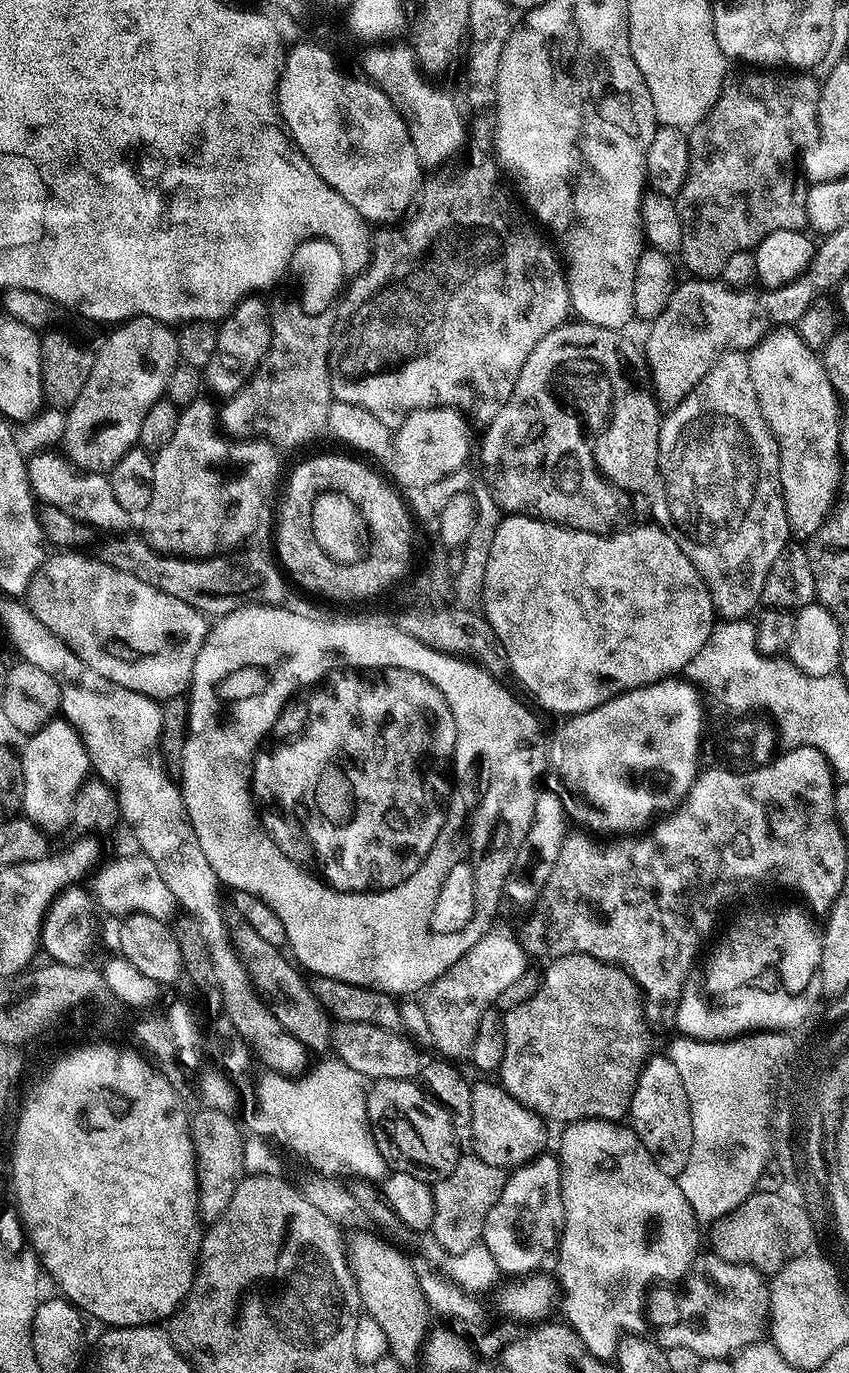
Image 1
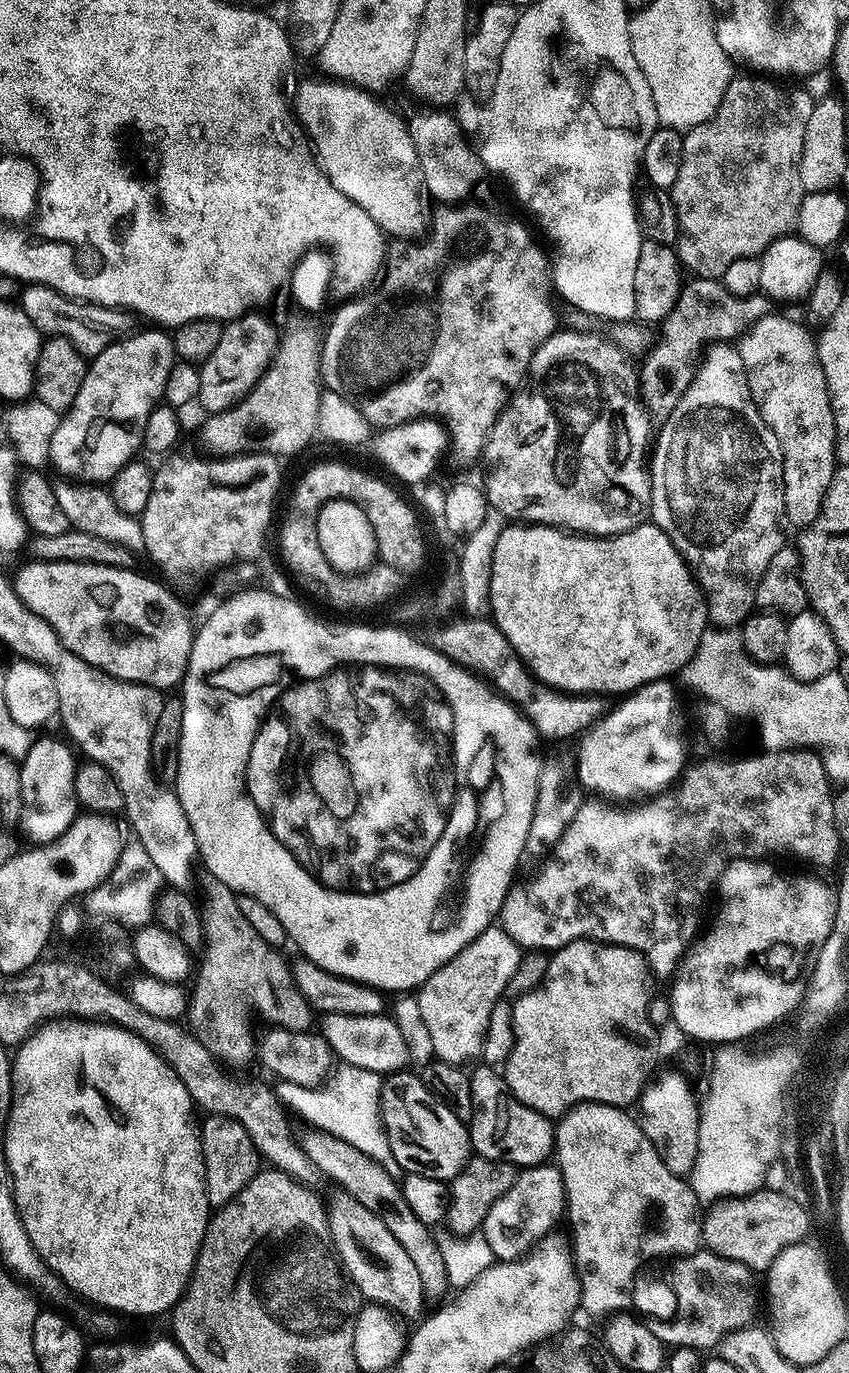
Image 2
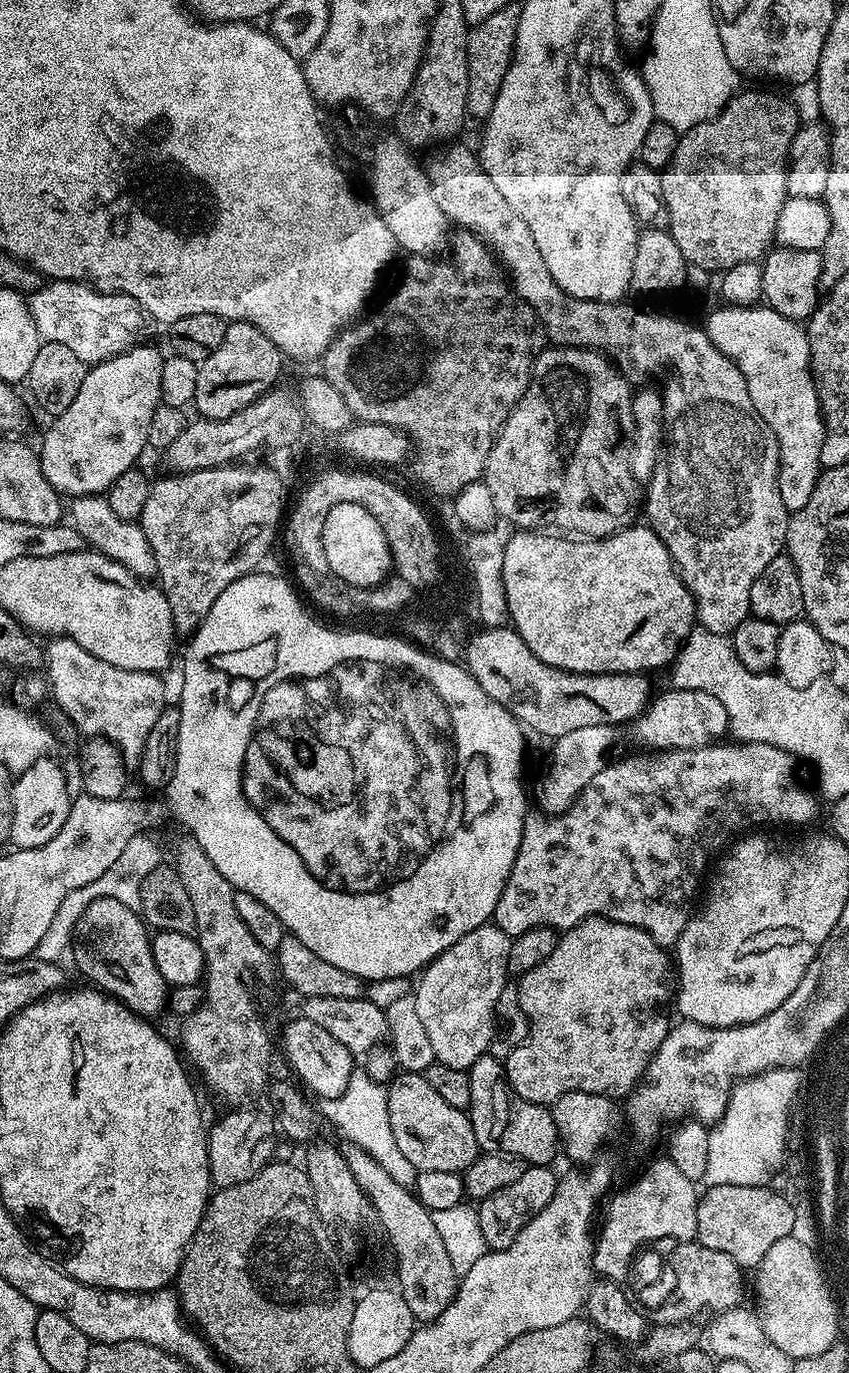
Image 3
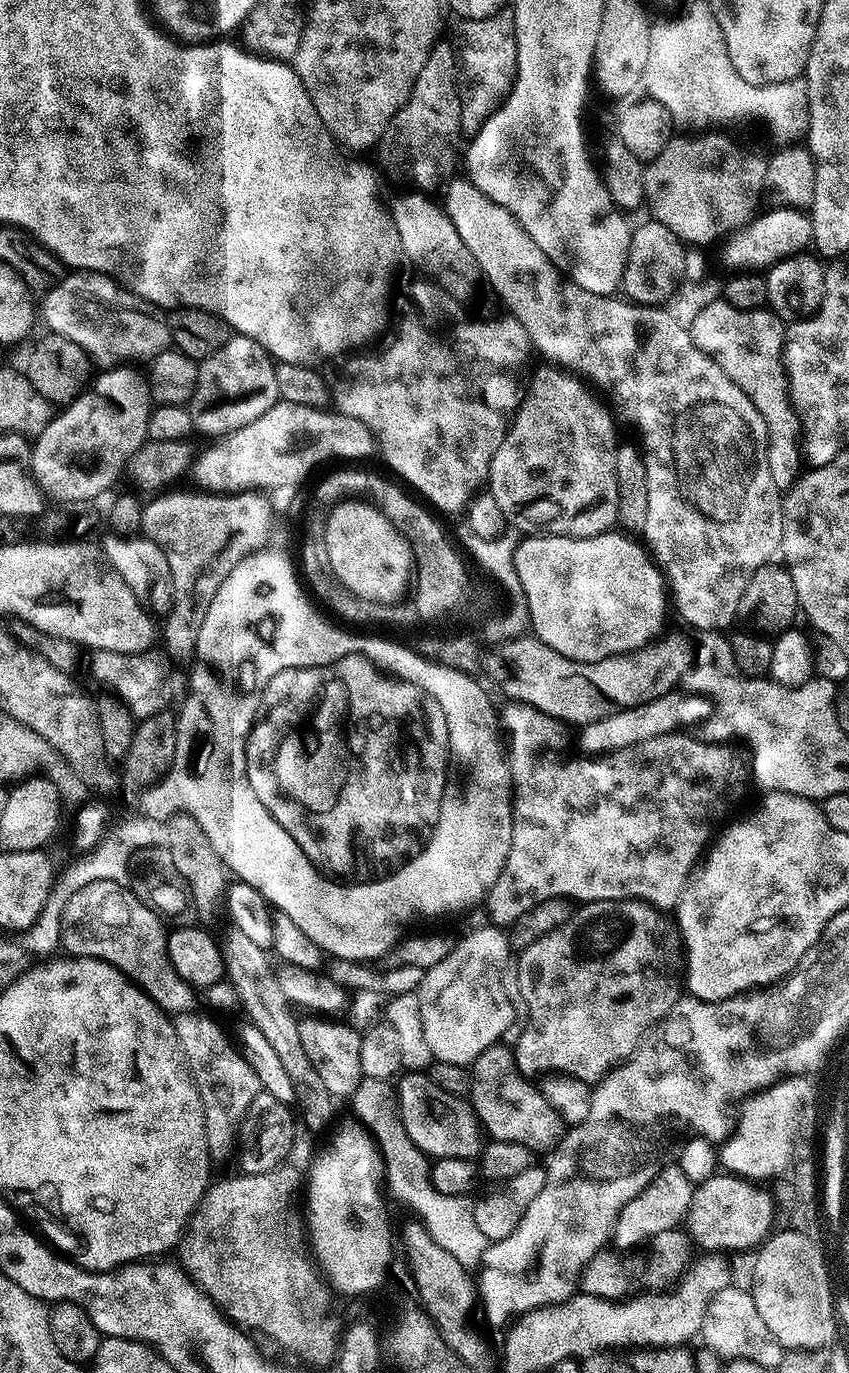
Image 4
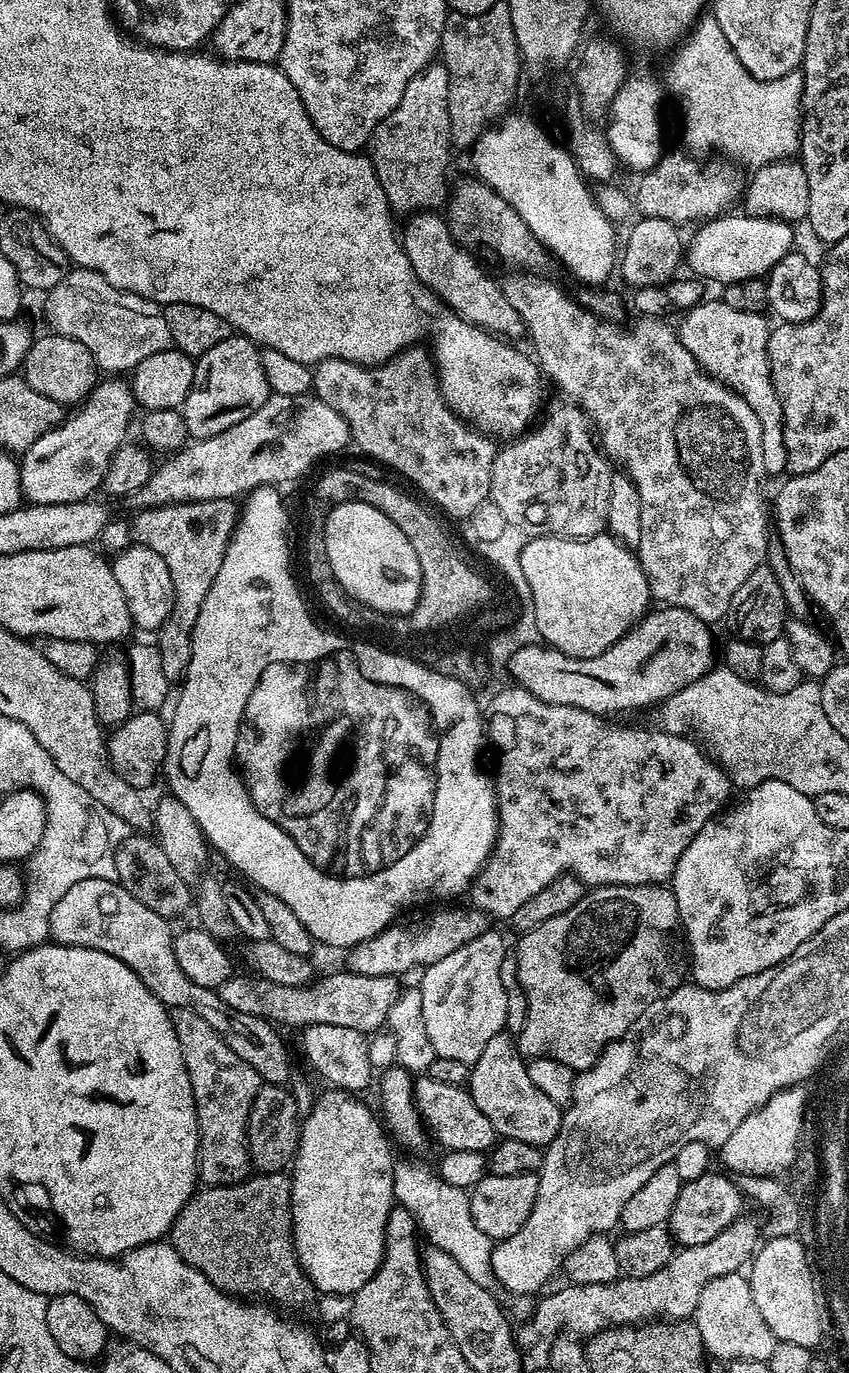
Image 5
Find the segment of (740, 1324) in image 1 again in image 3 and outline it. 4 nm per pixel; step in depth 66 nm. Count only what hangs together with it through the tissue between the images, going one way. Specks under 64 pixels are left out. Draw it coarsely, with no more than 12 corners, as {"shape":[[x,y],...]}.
{"shape":[[677,1241],[676,1298],[657,1327],[694,1324],[740,1305],[743,1271],[700,1241]]}

